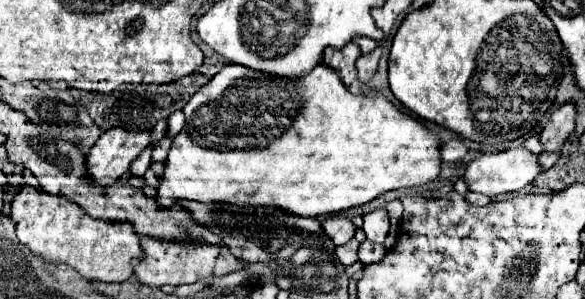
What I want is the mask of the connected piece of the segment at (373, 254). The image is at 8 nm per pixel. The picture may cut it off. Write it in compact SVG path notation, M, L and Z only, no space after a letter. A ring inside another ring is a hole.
M361 242L361 248L359 248L359 260L367 266L367 264L373 264L373 262L381 262L385 258L387 250L383 244L373 244L373 242Z

